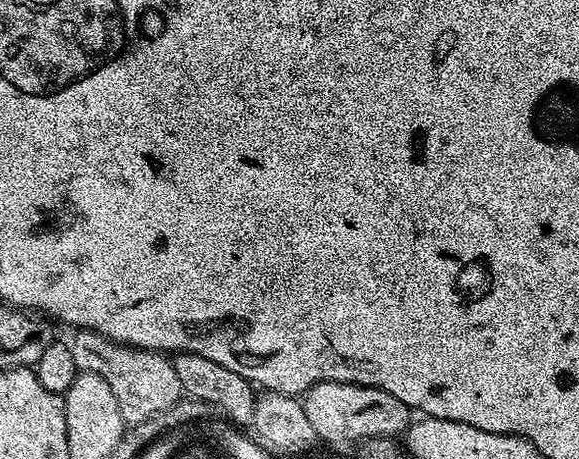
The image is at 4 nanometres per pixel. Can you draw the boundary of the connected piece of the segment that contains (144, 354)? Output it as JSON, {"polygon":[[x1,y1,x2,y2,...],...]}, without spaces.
{"polygon":[[78,331,73,334,74,341,69,342,72,359,76,359,79,373,95,373,112,387,112,395,116,395,116,403,120,403,120,415,128,427,153,422,162,413,168,412,177,405,183,396,180,379,176,379,174,362,169,356,153,349,137,349,131,345,122,345,119,341,109,341,104,335,89,331]]}

